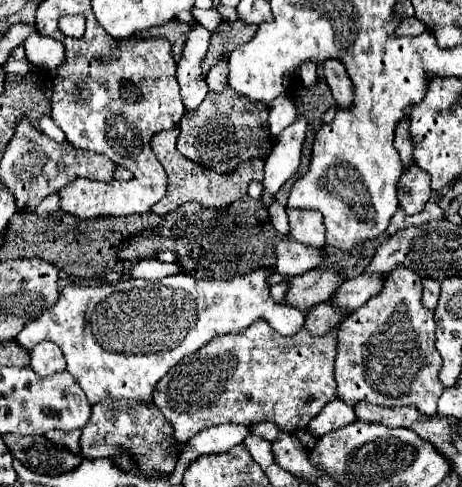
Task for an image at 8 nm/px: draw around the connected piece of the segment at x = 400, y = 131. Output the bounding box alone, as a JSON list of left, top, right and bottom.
[394,117,412,167]

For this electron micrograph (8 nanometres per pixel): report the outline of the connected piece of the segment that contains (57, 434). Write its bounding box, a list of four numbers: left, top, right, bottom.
[46,431,80,453]

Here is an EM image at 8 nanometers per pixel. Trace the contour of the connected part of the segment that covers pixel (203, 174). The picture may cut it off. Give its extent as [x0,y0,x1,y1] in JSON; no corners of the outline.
[152,129,264,215]

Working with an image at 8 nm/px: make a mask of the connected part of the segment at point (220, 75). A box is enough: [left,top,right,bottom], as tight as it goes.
[206,59,228,91]

